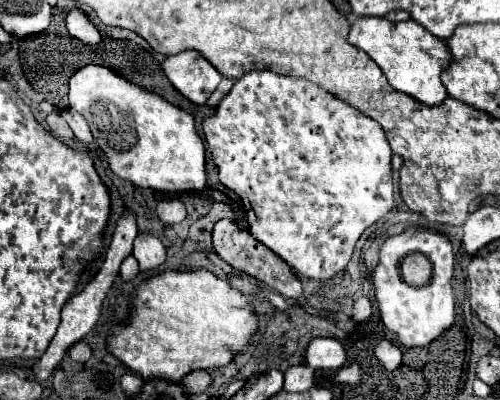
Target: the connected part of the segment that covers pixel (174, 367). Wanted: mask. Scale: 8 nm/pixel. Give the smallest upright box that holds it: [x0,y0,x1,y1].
[106,270,258,382]

